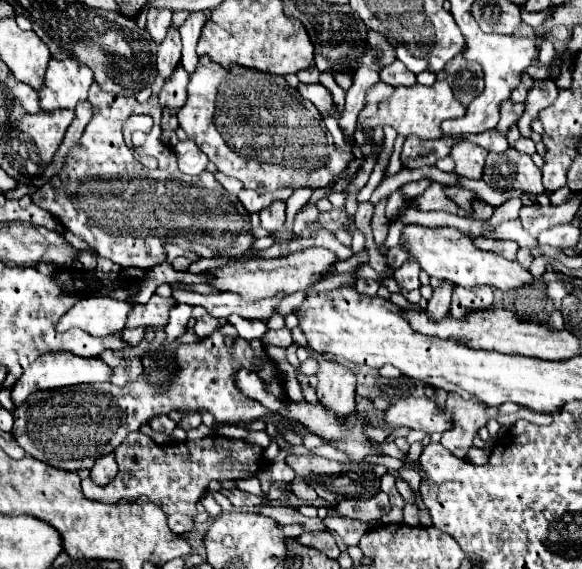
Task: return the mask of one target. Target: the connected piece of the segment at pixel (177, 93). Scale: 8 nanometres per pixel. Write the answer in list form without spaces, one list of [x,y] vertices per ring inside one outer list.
[[[179,62],[159,92],[159,104],[163,108],[163,118],[161,118],[163,130],[177,130],[177,126],[179,126],[177,110],[185,104],[187,80],[189,80],[189,74],[185,72],[185,68]]]

